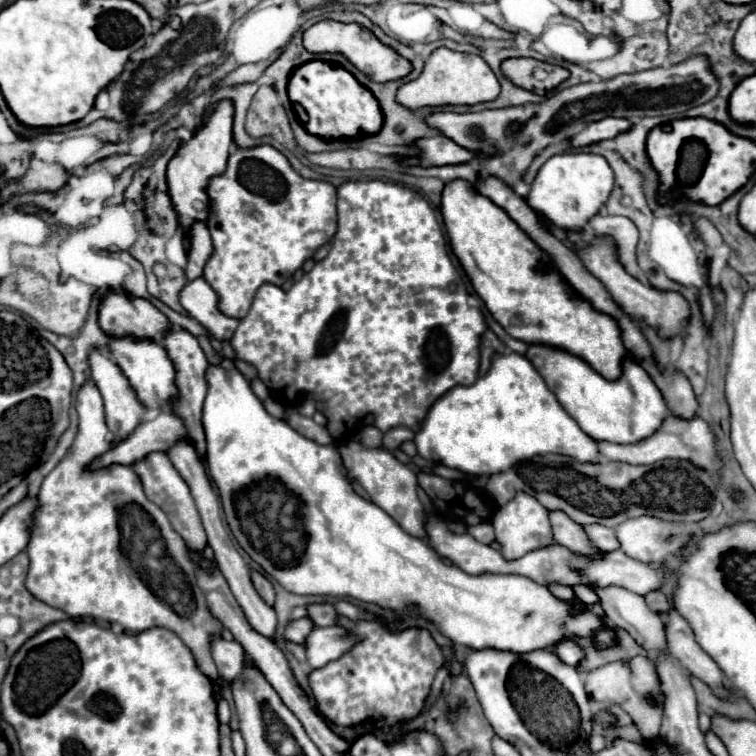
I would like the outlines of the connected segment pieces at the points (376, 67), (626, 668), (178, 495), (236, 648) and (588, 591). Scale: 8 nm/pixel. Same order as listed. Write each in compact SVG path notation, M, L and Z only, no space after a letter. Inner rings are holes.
M319 21L313 27L309 27L303 33L303 47L309 53L315 55L323 55L323 53L341 53L349 63L353 63L361 73L365 73L371 81L375 83L385 83L385 81L395 81L395 79L403 79L407 77L413 67L407 59L403 59L401 55L397 55L393 49L385 47L383 43L377 41L377 37L363 29L357 23L335 23L335 21Z
M633 657L627 663L607 663L595 671L589 671L585 677L585 691L593 701L605 701L605 703L617 703L621 709L625 709L633 723L637 725L639 733L653 741L659 737L659 725L663 715L663 693L659 689L659 677L655 673L655 667L651 665L649 657Z
M149 453L147 457L133 463L133 471L139 475L147 499L155 501L155 505L159 505L167 513L173 529L183 537L187 549L191 549L191 553L201 555L207 547L207 535L205 535L199 511L195 507L195 501L187 489L187 483L183 481L183 477L179 477L177 469L171 465L171 459L167 457L167 453Z
M215 639L213 641L213 659L215 659L215 665L219 669L223 683L227 683L231 687L235 677L241 677L241 673L245 669L247 653L237 641Z
M576 585L572 587L576 597L584 604L598 604L599 598L597 594L590 588L584 585Z

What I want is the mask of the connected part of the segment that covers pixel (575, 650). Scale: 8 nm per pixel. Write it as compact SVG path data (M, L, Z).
M563 641L563 643L555 645L555 647L551 647L551 651L555 655L559 655L559 659L565 661L567 665L571 665L571 667L577 667L579 661L581 661L581 649L579 649L579 645L575 641Z

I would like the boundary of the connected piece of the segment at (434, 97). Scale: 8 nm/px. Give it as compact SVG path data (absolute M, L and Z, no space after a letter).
M439 47L431 53L425 63L423 73L405 85L401 85L397 93L397 103L403 107L417 111L421 107L443 107L443 105L477 105L485 101L493 101L499 97L499 81L489 69L489 65L479 55L455 53L445 47Z

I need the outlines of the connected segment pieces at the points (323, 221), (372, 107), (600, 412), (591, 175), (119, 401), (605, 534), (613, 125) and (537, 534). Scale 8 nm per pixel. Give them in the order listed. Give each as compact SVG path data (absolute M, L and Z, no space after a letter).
M261 145L261 147L253 147L253 149L237 149L233 155L229 155L229 163L227 163L227 171L219 177L213 177L207 185L207 195L209 195L209 219L207 219L207 227L209 227L209 233L211 233L211 239L213 239L213 255L211 259L207 261L205 265L205 271L203 271L203 279L213 287L213 291L219 295L219 309L227 315L227 317L233 317L233 319L243 319L251 305L253 305L253 299L259 291L261 285L265 283L271 283L271 285L277 285L281 287L297 269L303 267L303 263L307 259L311 259L315 255L315 251L327 243L331 243L333 235L335 235L335 229L337 229L337 213L335 213L335 201L337 201L337 191L331 183L327 181L321 181L321 179L303 179L289 163L289 159L279 153L277 149L273 149L271 145Z
M309 61L307 65L301 65L299 69L295 69L295 73L291 73L291 81L287 87L289 99L293 103L299 103L307 111L309 121L305 129L321 139L345 139L379 133L383 115L373 93L343 67L329 67L333 65L325 61Z
M529 345L525 357L541 373L567 413L571 413L579 427L595 441L633 445L651 437L667 419L667 405L659 387L647 375L647 371L631 359L623 359L623 373L619 379L607 381L587 361L563 349Z
M563 153L551 157L539 169L525 201L535 211L541 225L551 223L561 231L583 233L589 219L593 219L603 209L611 191L613 171L603 157L591 153Z
M91 351L89 363L91 363L91 371L93 371L93 381L97 383L97 389L101 391L103 401L105 401L105 421L107 421L107 427L115 435L115 441L123 441L123 439L127 439L135 431L137 425L143 423L145 405L137 399L137 395L131 389L127 377L121 373L117 363L105 351Z
M587 525L587 535L591 537L593 545L603 549L603 551L615 551L619 549L619 541L615 537L615 531L609 529L609 527L603 527L603 525Z
M605 117L601 121L593 121L589 123L581 133L575 133L569 137L573 147L583 147L583 145L591 145L591 143L599 143L605 139L613 139L615 135L623 133L629 129L629 121L627 119L615 119L615 117Z
M519 493L519 497L511 499L507 505L497 509L493 517L493 529L495 529L495 541L501 545L501 555L507 561L519 559L529 551L543 549L543 545L555 545L547 509L543 509L543 505L535 501L535 497L527 497L525 493Z

